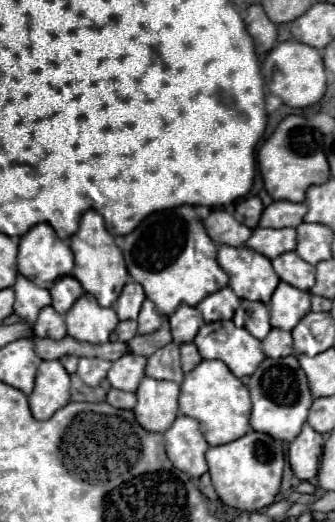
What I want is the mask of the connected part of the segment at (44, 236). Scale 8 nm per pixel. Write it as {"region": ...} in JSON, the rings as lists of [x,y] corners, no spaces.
{"region":[[[38,223],[20,237],[18,273],[38,287],[50,289],[58,277],[70,275],[72,267],[74,257],[70,247],[54,229],[50,229],[50,225]]]}

